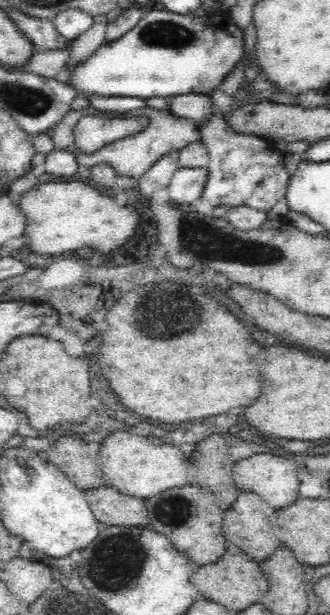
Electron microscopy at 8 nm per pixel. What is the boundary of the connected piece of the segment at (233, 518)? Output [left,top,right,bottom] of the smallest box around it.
[222,492,282,561]

